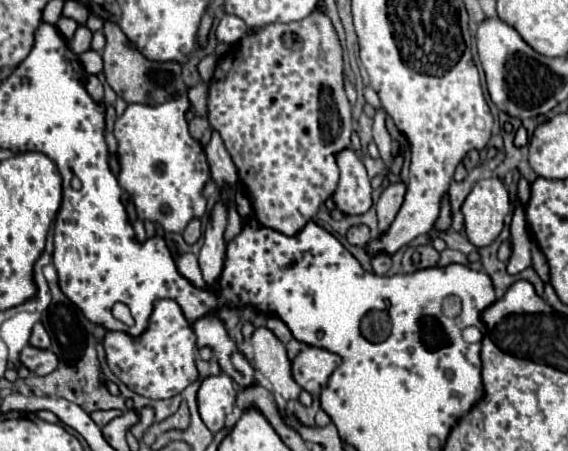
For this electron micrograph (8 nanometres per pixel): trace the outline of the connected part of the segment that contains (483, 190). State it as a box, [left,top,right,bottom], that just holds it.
[461,178,509,248]

